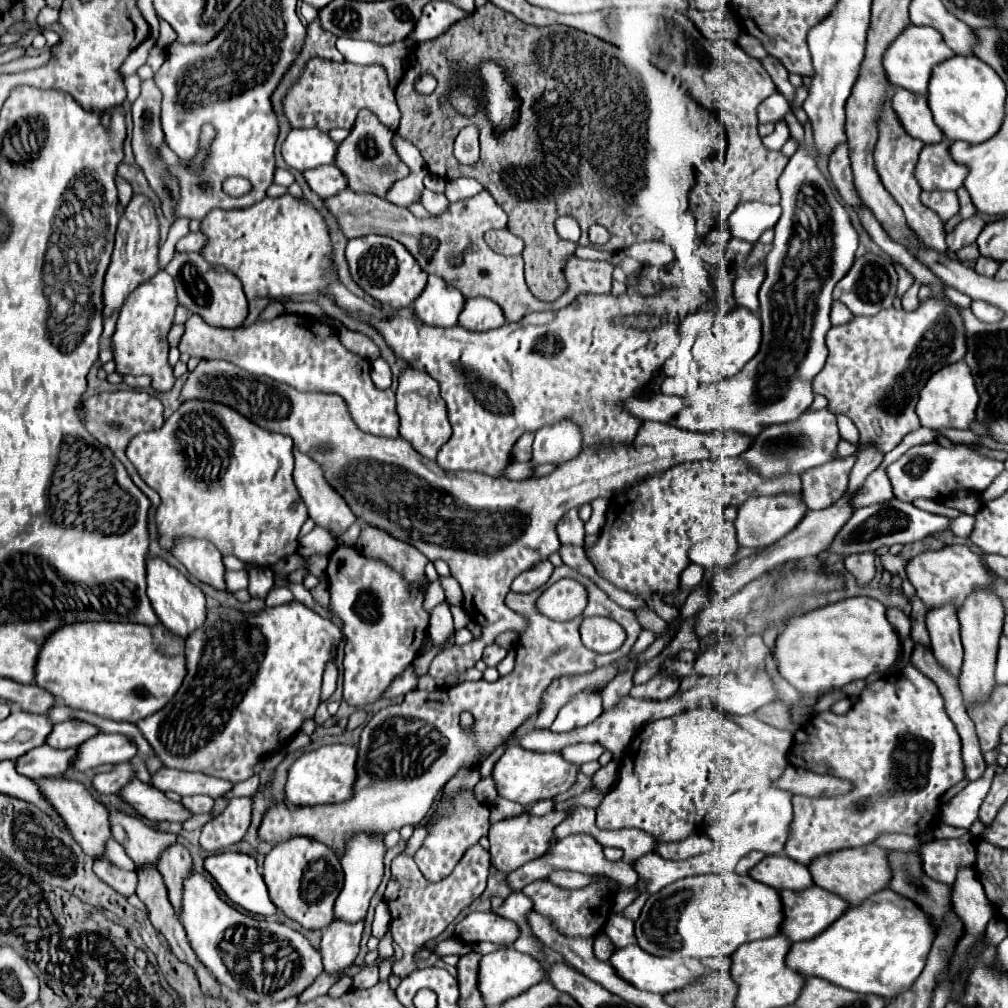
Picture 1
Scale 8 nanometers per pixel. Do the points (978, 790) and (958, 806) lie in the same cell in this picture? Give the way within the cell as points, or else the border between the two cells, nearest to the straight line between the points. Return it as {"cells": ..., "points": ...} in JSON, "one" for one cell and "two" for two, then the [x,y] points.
{"cells":"one","points":[[969,801]]}

